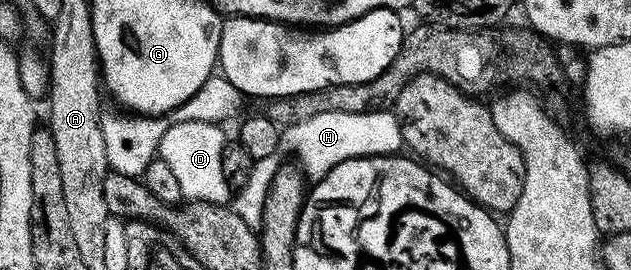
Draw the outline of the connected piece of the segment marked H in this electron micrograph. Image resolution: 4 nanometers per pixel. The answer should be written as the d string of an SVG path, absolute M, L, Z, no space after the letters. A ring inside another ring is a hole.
M335 111L315 114L303 122L286 125L281 131L278 151L283 154L296 152L298 165L304 175L310 181L316 182L326 176L339 162L352 159L354 152L360 152L362 156L392 155L398 153L403 145L401 124L394 111L373 111L363 114Z

